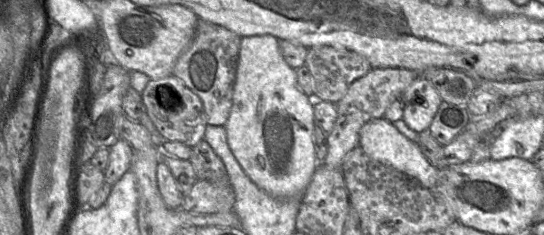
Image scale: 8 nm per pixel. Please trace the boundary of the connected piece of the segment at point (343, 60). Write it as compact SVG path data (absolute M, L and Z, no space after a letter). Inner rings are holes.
M332 46L308 49L306 66L314 80L314 99L337 103L350 85L371 69L362 55Z

